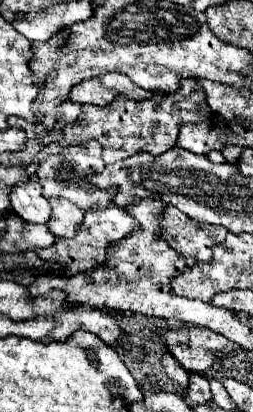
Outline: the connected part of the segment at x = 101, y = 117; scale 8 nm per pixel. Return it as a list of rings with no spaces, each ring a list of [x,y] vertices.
[[[185,80],[185,84],[181,84],[175,92],[155,94],[151,100],[127,100],[127,96],[115,96],[109,108],[97,108],[93,110],[93,114],[79,118],[75,124],[67,124],[61,142],[53,144],[53,154],[61,152],[69,144],[81,144],[91,138],[99,140],[106,165],[124,160],[139,150],[159,154],[175,146],[179,124],[209,120],[211,114],[213,112],[205,100],[205,92],[201,90],[197,80]]]

